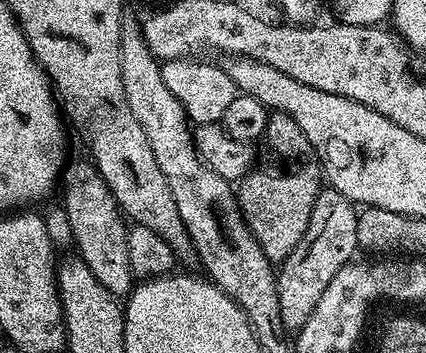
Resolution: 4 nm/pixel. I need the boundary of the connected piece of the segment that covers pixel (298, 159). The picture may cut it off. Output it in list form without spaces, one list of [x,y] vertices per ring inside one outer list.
[[[271,112],[268,115],[266,140],[272,154],[287,163],[283,173],[275,168],[256,167],[238,181],[237,195],[241,214],[261,250],[265,250],[273,262],[282,262],[293,254],[309,226],[314,202],[321,189],[321,169],[314,150],[309,146],[309,138],[305,138],[301,126],[297,126],[289,114]]]

